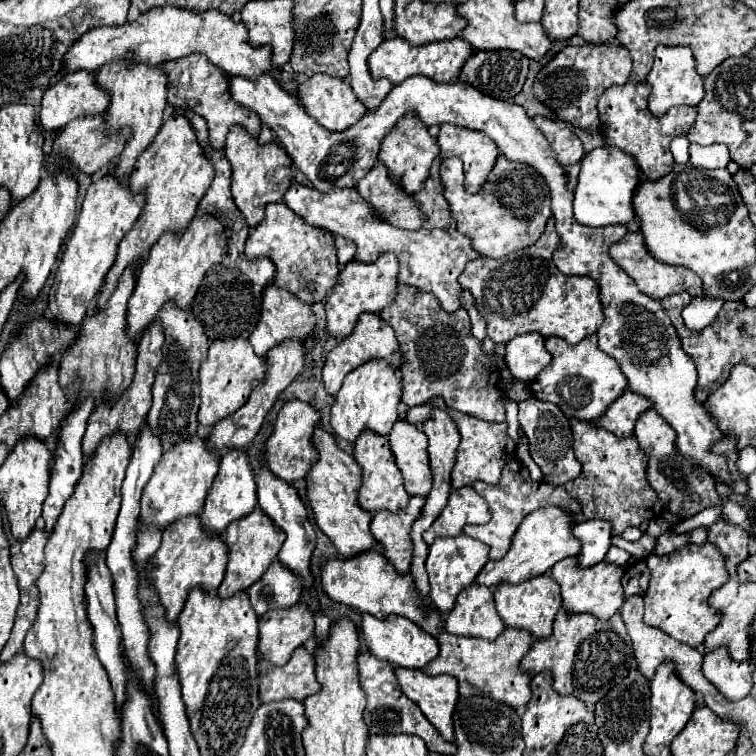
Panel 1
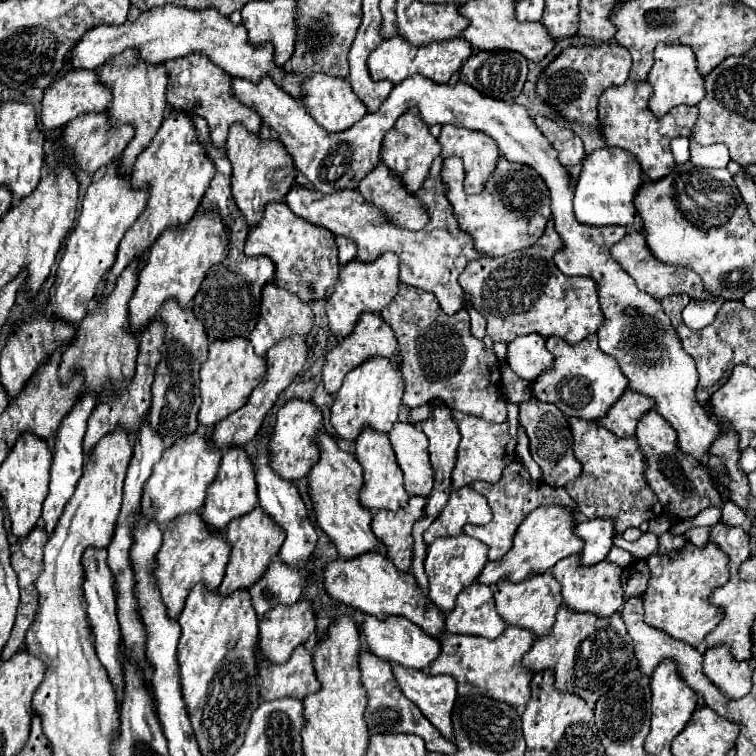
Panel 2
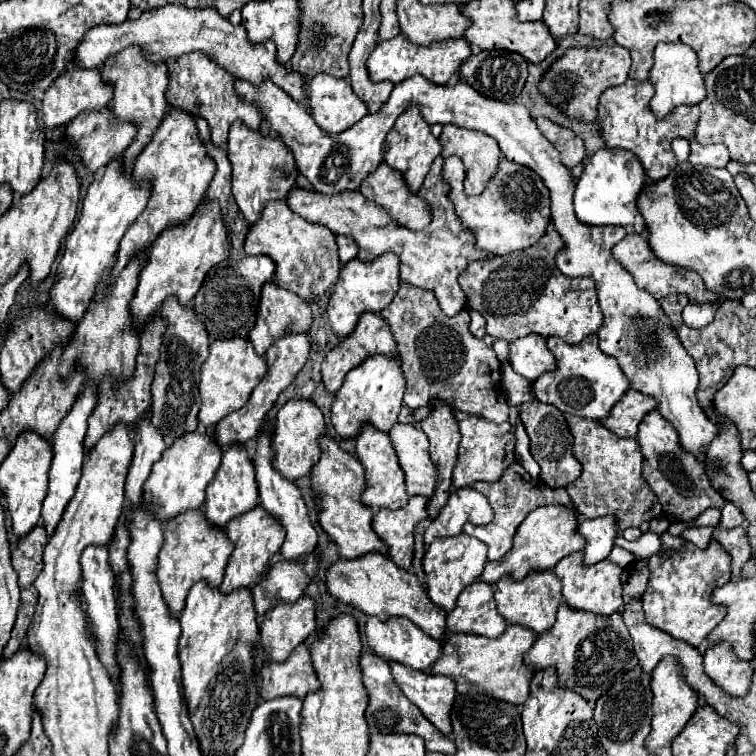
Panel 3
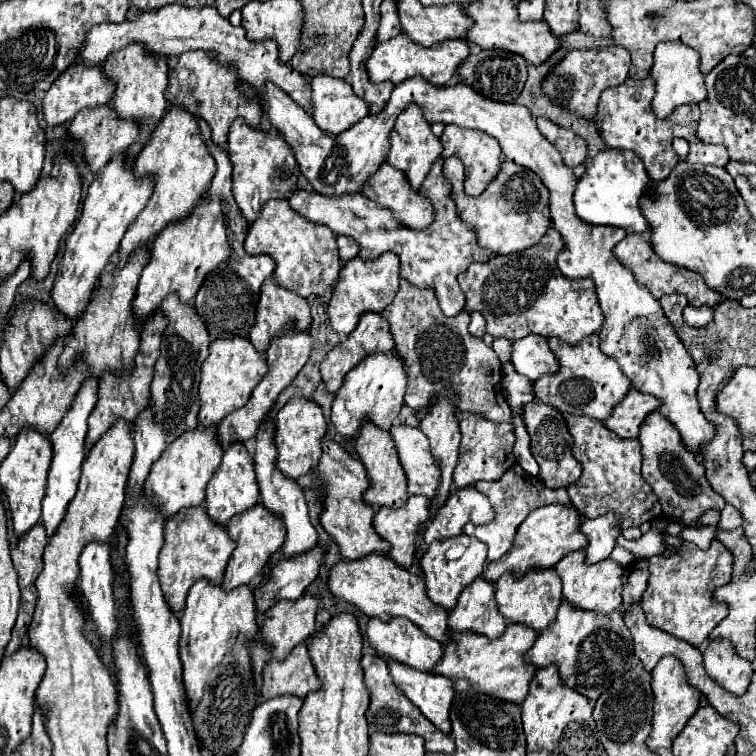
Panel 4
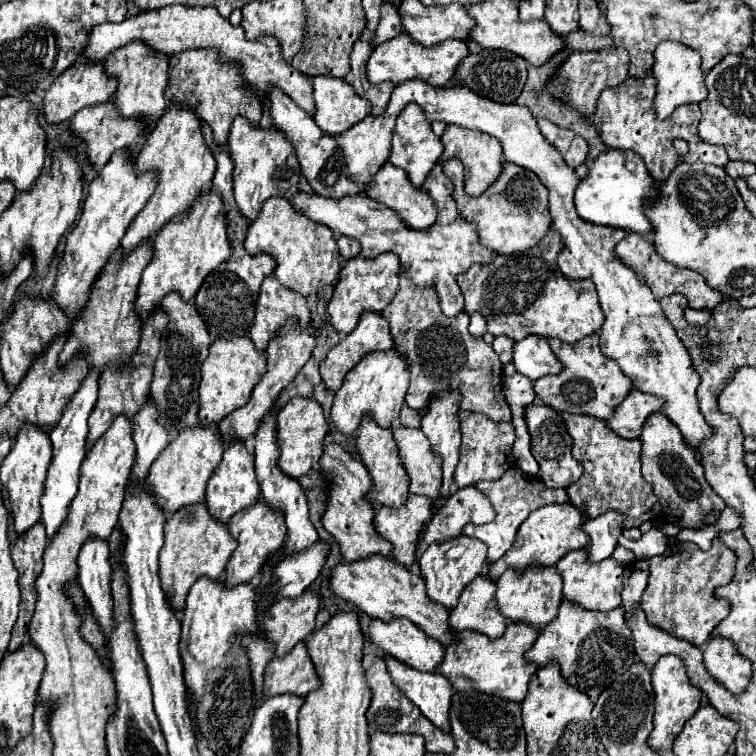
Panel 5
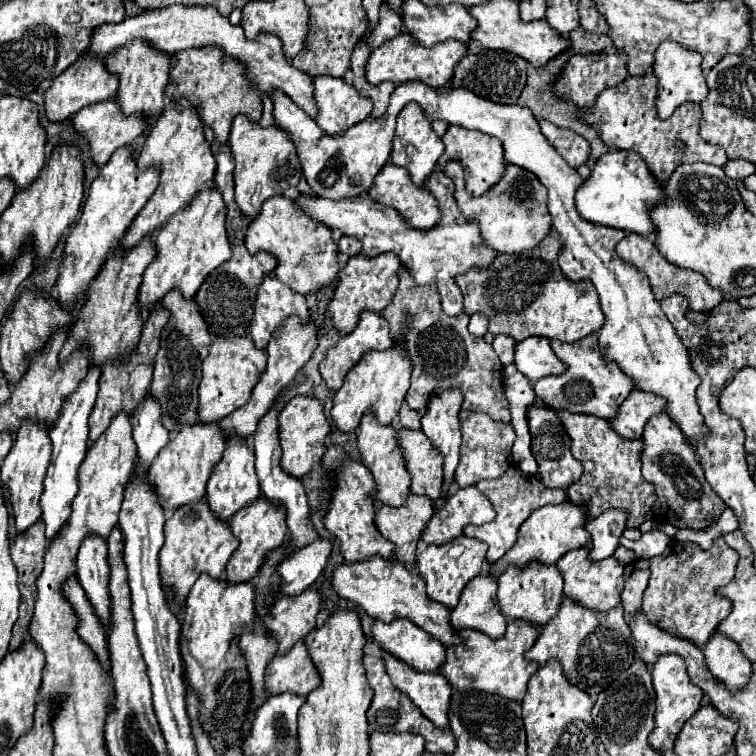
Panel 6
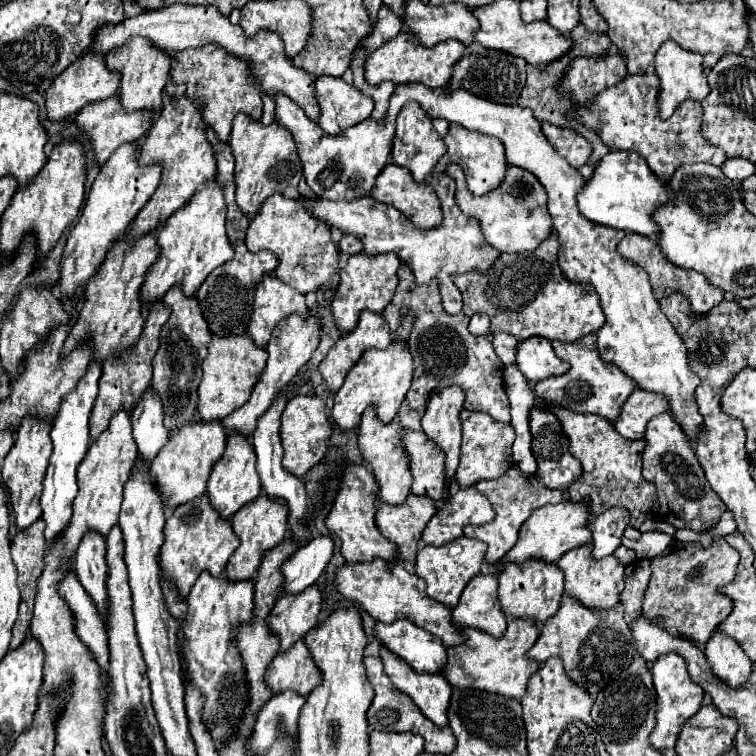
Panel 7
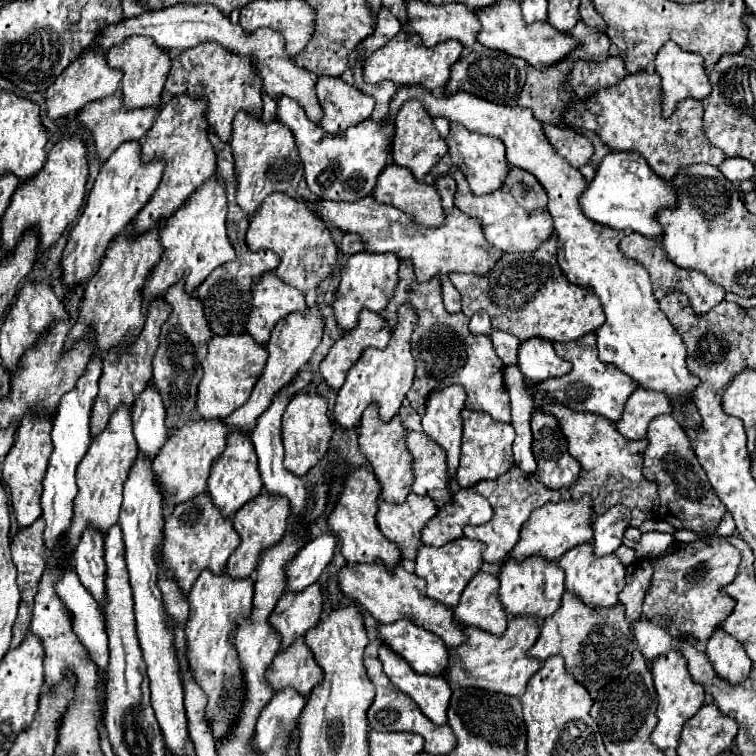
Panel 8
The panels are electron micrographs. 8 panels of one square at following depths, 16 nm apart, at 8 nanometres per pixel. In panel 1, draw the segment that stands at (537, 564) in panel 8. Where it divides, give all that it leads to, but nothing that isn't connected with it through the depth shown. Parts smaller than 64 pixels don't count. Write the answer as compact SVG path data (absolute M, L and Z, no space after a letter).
M536 576L536 580L526 580L524 584L498 584L494 588L496 610L506 626L528 630L536 640L548 638L552 634L554 616L562 606L560 586L552 576Z

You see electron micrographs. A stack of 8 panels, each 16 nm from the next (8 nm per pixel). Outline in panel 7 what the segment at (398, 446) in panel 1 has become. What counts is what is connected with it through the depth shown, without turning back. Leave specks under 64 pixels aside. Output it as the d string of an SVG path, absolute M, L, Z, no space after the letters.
M404 432L404 446L410 456L410 468L414 476L412 492L430 496L432 500L448 500L446 476L444 476L444 452L428 440L424 432Z

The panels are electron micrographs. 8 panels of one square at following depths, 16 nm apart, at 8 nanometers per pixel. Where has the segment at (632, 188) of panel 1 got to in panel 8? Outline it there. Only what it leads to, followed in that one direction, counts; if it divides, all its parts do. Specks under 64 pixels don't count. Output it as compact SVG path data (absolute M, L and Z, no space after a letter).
M610 152L598 166L596 178L588 184L584 196L580 196L580 204L584 214L604 226L624 232L640 232L648 238L660 238L664 230L656 220L656 214L664 208L676 206L676 190L648 166L642 154Z

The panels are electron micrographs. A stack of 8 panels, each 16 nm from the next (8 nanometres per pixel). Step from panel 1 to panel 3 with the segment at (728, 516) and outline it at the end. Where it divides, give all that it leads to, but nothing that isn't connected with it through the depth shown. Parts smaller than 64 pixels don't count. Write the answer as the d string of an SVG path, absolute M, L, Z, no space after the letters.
M726 504L724 510L722 510L722 518L720 518L720 526L722 528L736 528L736 526L742 526L744 524L744 516L742 512L732 506L732 504Z

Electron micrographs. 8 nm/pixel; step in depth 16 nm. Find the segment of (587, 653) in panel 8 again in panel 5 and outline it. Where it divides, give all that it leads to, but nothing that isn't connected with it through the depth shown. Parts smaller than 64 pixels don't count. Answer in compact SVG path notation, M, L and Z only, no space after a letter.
M564 598L556 620L540 632L534 646L526 652L526 660L536 662L538 666L546 666L550 660L560 662L568 684L578 686L592 702L596 702L598 694L636 660L632 634L624 620L624 608L618 606L614 612L592 612Z

